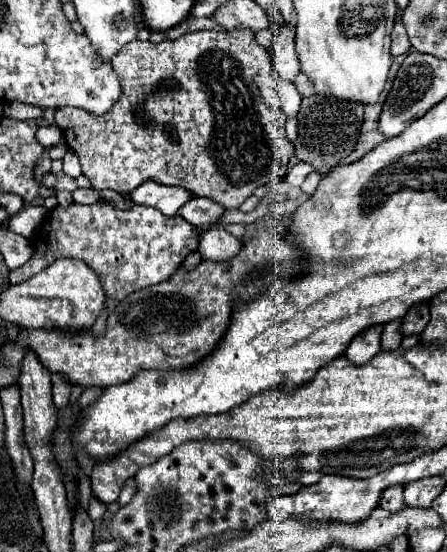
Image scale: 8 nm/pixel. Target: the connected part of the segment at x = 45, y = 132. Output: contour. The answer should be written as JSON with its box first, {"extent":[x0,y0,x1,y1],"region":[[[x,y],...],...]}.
{"extent":[37,127,65,147],"region":[[[41,127],[37,137],[39,137],[39,143],[43,143],[43,147],[53,147],[65,141],[59,127]]]}

